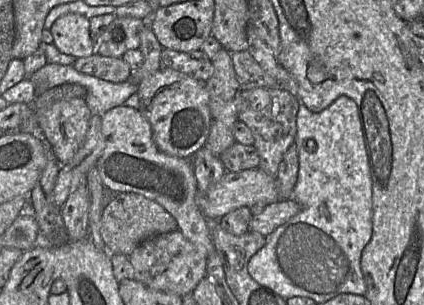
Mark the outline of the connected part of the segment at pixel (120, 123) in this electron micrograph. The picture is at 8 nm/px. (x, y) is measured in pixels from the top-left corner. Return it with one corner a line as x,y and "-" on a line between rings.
120,105
104,113
101,120
103,148
97,163
100,180
112,194
135,193
159,203
177,222
178,229
207,257
215,252
212,225
195,203
196,178
189,159
160,151
152,137
149,121
140,109

